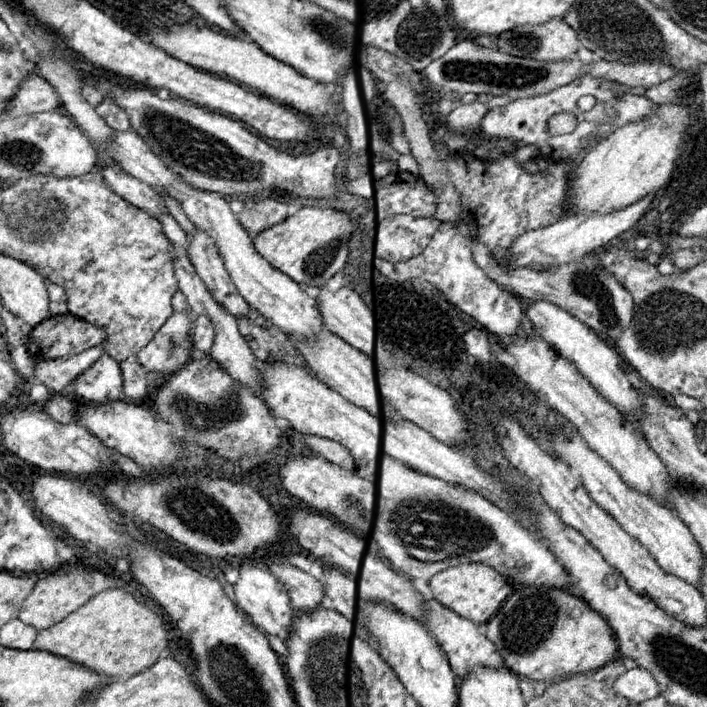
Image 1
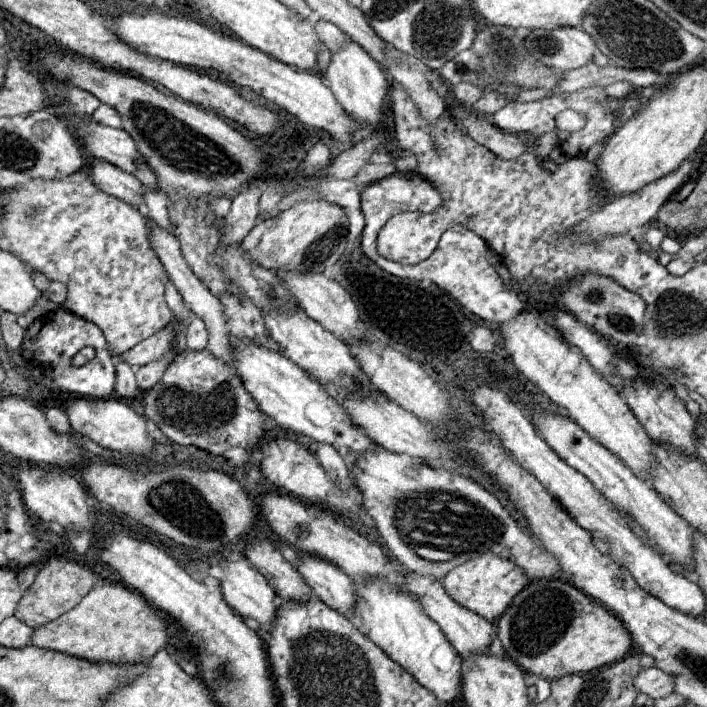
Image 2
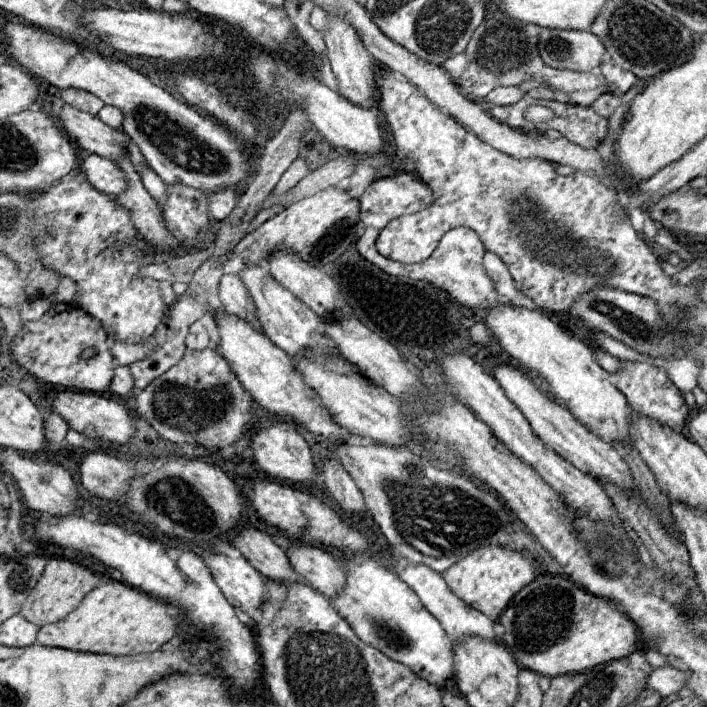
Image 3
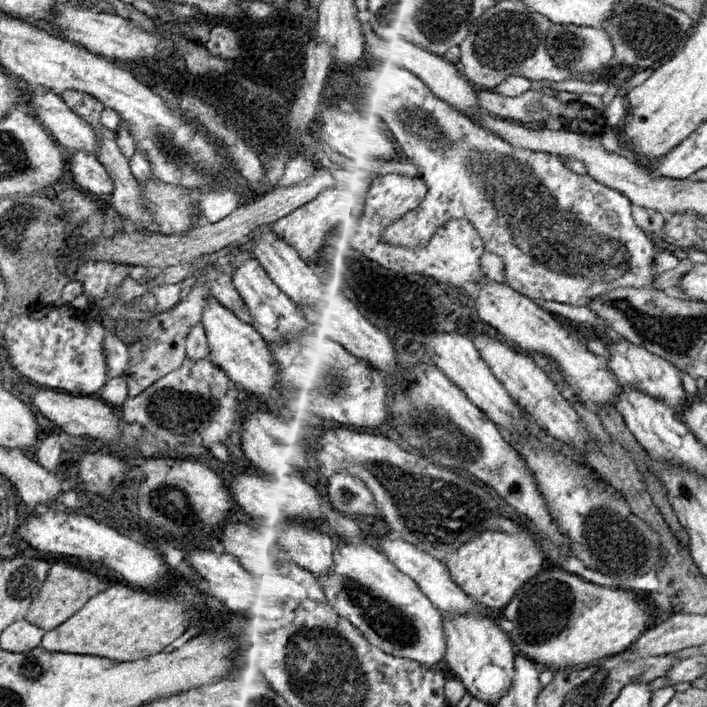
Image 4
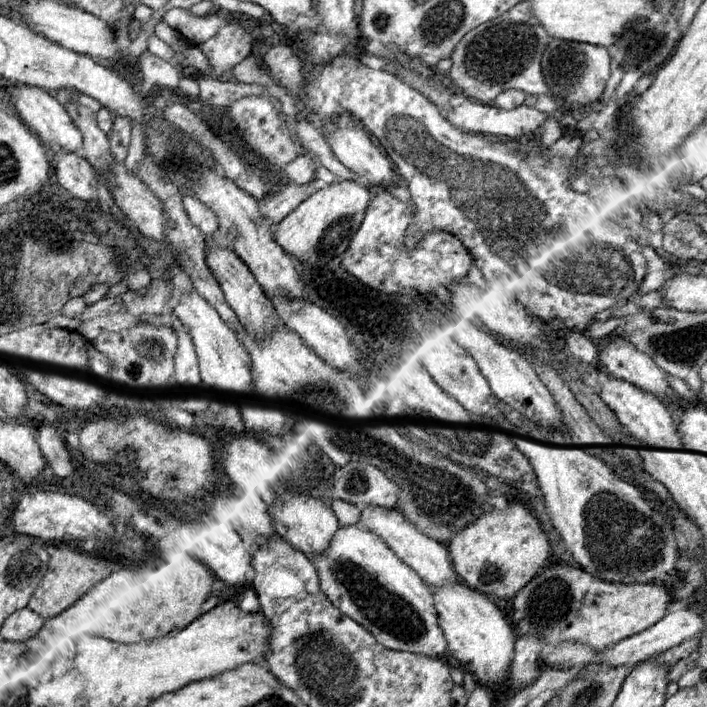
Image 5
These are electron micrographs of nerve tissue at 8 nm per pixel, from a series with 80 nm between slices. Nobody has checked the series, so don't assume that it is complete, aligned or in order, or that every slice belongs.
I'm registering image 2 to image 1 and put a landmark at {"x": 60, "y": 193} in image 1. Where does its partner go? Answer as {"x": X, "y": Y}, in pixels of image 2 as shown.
{"x": 55, "y": 193}

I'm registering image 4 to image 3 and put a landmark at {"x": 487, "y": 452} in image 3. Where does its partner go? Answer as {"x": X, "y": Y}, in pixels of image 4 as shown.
{"x": 488, "y": 446}

